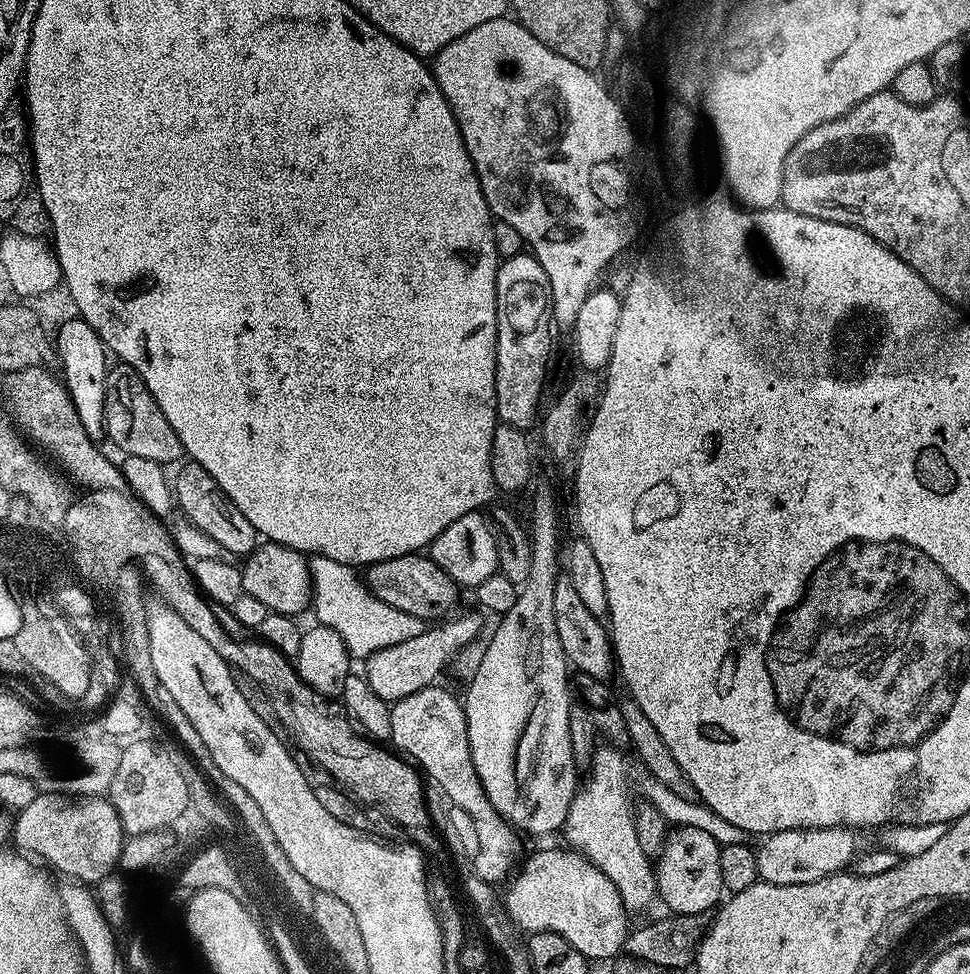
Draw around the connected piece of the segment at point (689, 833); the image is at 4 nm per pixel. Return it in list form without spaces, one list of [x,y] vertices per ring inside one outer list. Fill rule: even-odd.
[[[676,826],[664,839],[664,848],[654,864],[656,891],[669,913],[678,916],[704,916],[721,903],[726,889],[722,882],[721,844],[706,830]],[[709,911],[709,912],[708,912]]]

